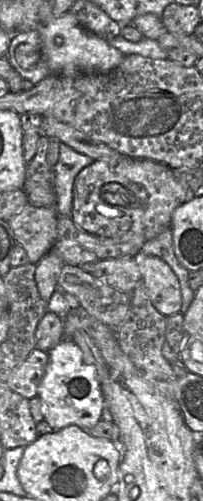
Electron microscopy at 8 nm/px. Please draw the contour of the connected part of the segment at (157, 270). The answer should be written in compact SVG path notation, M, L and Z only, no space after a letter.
M142 255L135 257L154 307L165 317L175 315L182 307L180 282L172 268L161 258Z

